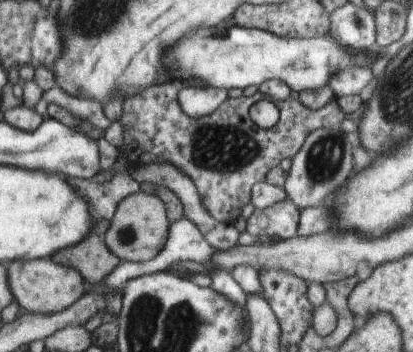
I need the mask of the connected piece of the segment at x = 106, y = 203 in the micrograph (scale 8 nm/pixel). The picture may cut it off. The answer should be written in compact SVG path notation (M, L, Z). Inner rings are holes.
M131 172L117 174L111 182L105 184L75 177L67 177L67 180L90 202L90 211L95 222L103 219L111 221L117 205L130 194L137 194L141 190L140 182L132 177Z

